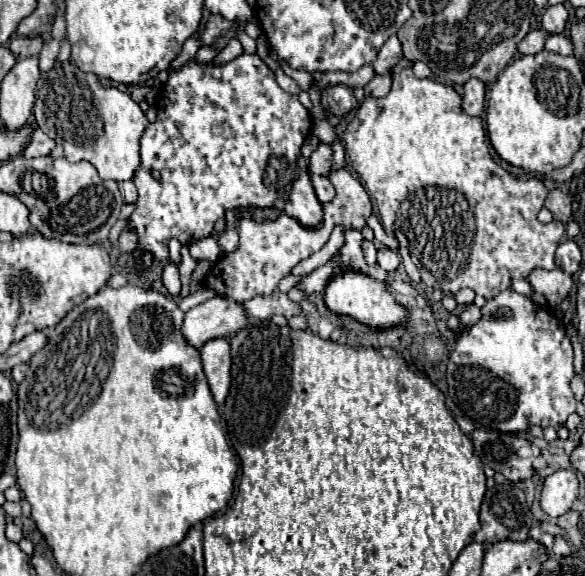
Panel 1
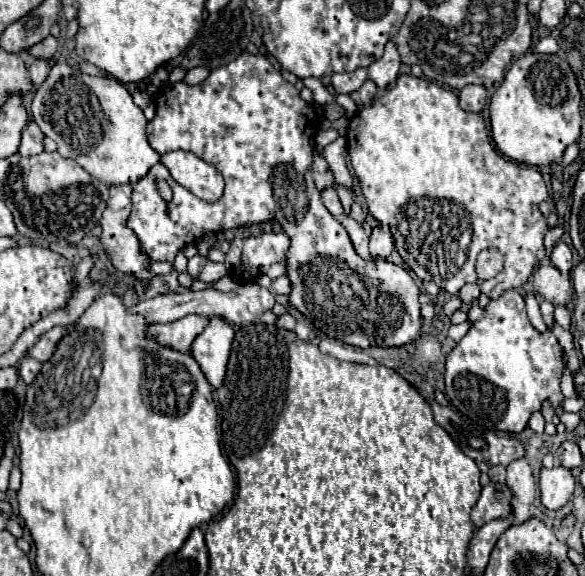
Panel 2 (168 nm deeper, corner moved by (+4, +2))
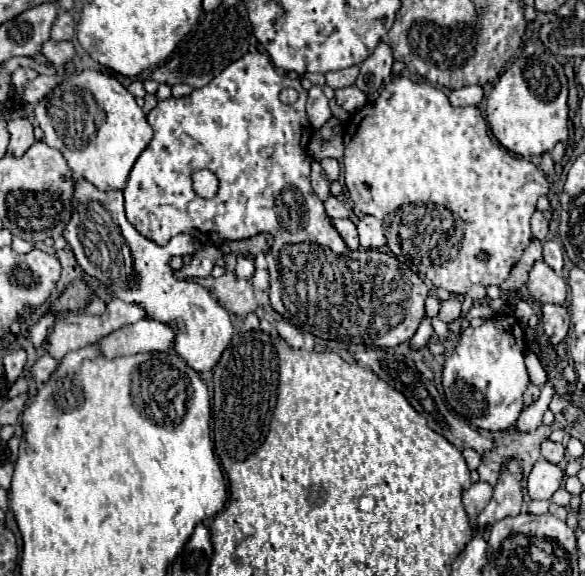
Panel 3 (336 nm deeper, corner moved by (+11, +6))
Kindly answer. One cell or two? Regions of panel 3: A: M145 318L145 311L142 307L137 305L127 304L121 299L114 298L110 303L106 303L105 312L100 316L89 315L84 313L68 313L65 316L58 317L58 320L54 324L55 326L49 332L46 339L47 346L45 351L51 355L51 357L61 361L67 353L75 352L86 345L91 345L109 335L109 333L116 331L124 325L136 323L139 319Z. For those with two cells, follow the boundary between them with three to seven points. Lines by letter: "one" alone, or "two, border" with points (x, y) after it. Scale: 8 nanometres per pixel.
A: one

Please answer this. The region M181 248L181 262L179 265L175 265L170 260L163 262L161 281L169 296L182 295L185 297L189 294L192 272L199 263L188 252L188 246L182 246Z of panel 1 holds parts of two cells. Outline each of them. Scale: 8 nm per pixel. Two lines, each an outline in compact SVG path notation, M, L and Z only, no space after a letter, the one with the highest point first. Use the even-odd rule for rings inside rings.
M182 246L181 248L181 262L177 266L182 283L182 296L185 297L189 294L189 288L191 287L192 272L194 272L199 262L190 255L188 246Z
M170 260L163 262L161 281L164 287L166 287L169 296L182 295L182 283L179 268Z

